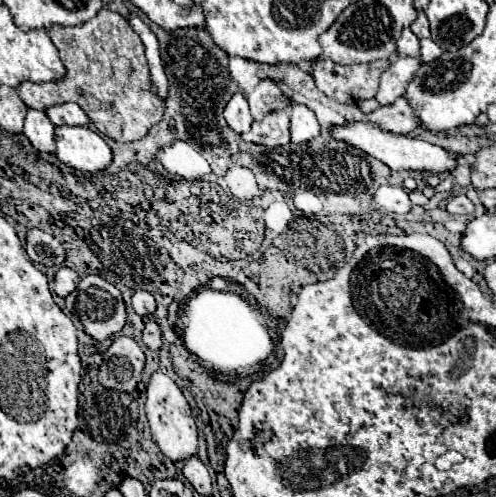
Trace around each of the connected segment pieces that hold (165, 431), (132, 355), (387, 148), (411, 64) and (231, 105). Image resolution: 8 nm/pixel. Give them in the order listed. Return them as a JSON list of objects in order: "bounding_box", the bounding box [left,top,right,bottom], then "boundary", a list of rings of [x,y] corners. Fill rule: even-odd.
[{"bounding_box":[145,372,197,460],"boundary":[[[155,372],[151,376],[151,380],[147,384],[145,408],[147,408],[149,426],[151,426],[151,436],[167,458],[185,460],[187,456],[197,454],[197,426],[191,416],[191,408],[185,400],[183,392],[179,390],[179,386],[163,372]]]},{"bounding_box":[99,336,145,392],"boundary":[[[119,336],[113,340],[109,350],[103,354],[99,368],[99,382],[105,388],[131,392],[145,366],[145,354],[131,336]]]},{"bounding_box":[331,122,455,172],"boundary":[[[353,122],[349,126],[337,126],[331,132],[337,140],[349,142],[351,146],[375,156],[377,160],[385,162],[391,170],[425,170],[425,172],[443,172],[443,170],[451,170],[455,166],[455,160],[449,158],[449,152],[433,146],[429,142],[423,140],[415,140],[415,138],[407,138],[407,136],[395,136],[391,132],[385,132],[373,124],[361,124],[361,122]]]},{"bounding_box":[375,56,423,106],"boundary":[[[411,56],[391,58],[389,68],[381,76],[381,86],[379,86],[379,92],[375,98],[385,106],[385,104],[391,104],[393,100],[405,96],[405,90],[407,90],[409,82],[417,76],[421,64],[423,62],[419,58],[411,58]]]},{"bounding_box":[223,92,255,134],"boundary":[[[237,92],[225,106],[225,112],[223,112],[227,124],[237,132],[237,134],[243,134],[243,132],[249,132],[251,130],[251,124],[255,122],[253,116],[251,116],[251,110],[249,110],[249,104],[247,104],[247,98]]]}]

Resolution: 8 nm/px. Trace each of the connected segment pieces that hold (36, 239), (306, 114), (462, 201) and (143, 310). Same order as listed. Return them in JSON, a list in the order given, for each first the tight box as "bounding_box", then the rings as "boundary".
[{"bounding_box":[25,228,65,266],"boundary":[[[37,228],[27,232],[25,252],[29,254],[29,258],[35,264],[63,266],[63,262],[65,262],[65,250],[63,250],[63,246],[51,234],[45,234],[45,232],[37,230]]]},{"bounding_box":[291,104,319,144],"boundary":[[[293,104],[291,106],[291,142],[303,144],[315,136],[319,136],[319,122],[313,110],[305,104]]]},{"bounding_box":[445,194,475,214],"boundary":[[[457,194],[457,196],[449,198],[445,210],[451,212],[451,214],[473,214],[475,206],[471,204],[471,200],[465,194]]]},{"bounding_box":[131,290,155,316],"boundary":[[[137,290],[137,292],[133,292],[133,298],[131,298],[131,304],[133,304],[133,308],[135,308],[135,312],[139,314],[139,316],[151,316],[153,312],[155,312],[155,298],[153,298],[153,294],[151,292],[147,292],[147,290]]]}]

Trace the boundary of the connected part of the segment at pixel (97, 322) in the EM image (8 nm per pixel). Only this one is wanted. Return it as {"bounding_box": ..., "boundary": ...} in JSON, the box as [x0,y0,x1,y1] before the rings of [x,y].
{"bounding_box":[65,274,125,340],"boundary":[[[91,274],[81,278],[77,288],[65,298],[65,306],[79,316],[85,332],[95,340],[105,340],[125,326],[125,304],[121,292],[101,276]]]}

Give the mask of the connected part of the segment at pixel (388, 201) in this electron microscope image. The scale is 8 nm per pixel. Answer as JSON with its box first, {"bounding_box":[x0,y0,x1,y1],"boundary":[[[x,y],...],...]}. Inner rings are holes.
{"bounding_box":[375,186,413,214],"boundary":[[[381,186],[375,192],[375,202],[387,212],[395,212],[395,214],[407,214],[413,208],[409,200],[409,190],[401,186]]]}

